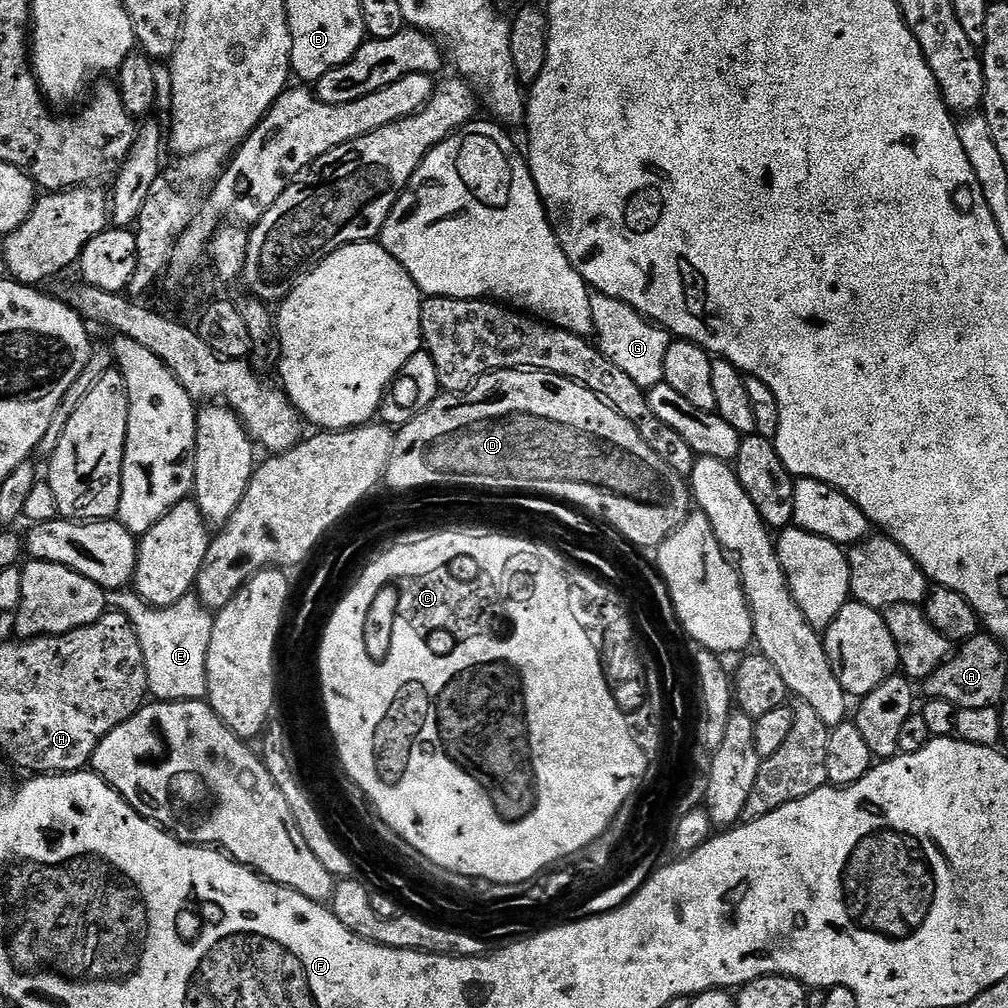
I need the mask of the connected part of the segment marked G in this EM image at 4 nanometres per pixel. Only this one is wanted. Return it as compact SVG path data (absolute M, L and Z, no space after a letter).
M592 292L592 309L594 310L595 343L600 352L614 362L624 373L634 378L638 386L645 390L664 383L666 370L666 350L670 350L674 339L672 333L667 332L659 324L652 323L648 317L634 310L624 300L610 298L610 294Z

